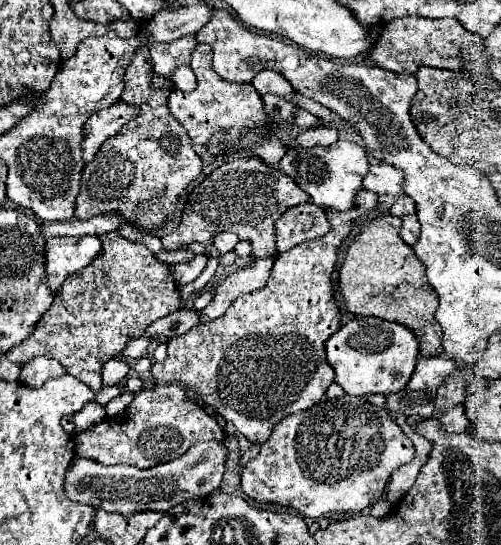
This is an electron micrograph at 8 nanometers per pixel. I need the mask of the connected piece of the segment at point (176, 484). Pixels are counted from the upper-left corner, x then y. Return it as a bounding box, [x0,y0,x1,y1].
[64,440,228,516]

